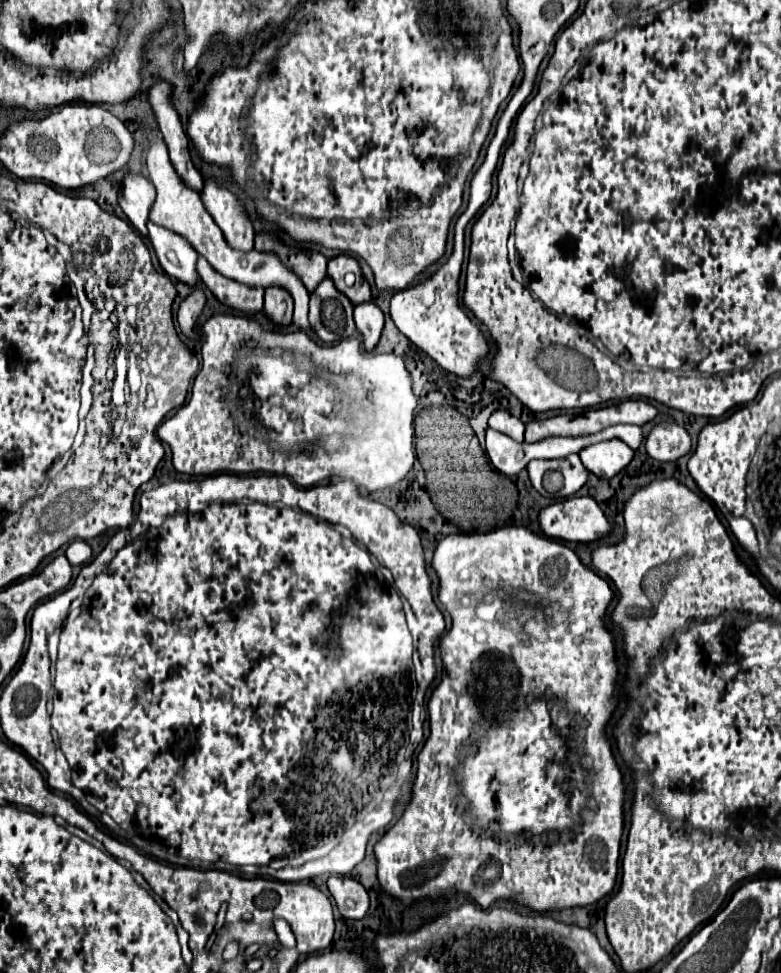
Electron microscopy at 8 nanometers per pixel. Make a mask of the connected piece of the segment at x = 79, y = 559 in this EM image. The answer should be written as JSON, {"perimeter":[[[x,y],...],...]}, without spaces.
{"perimeter":[[[74,541],[68,549],[66,549],[66,557],[70,561],[70,565],[84,565],[90,561],[92,557],[92,549],[88,543],[84,541]]]}

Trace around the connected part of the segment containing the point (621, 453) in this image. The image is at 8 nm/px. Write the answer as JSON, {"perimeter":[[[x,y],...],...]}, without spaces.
{"perimeter":[[[610,439],[584,447],[578,455],[588,471],[592,471],[598,477],[610,479],[632,461],[634,451],[620,439]]]}

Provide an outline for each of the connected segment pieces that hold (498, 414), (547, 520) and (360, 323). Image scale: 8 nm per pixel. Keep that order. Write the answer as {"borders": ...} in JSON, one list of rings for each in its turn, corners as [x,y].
{"borders":[[[[494,411],[490,415],[490,427],[504,435],[510,435],[516,441],[524,441],[524,423],[508,411]]],[[[568,497],[538,513],[540,531],[562,541],[596,541],[610,531],[604,511],[592,497]]],[[[374,299],[364,301],[360,305],[354,307],[354,321],[358,331],[362,333],[364,339],[364,347],[368,351],[372,351],[380,339],[382,327],[384,327],[384,313],[382,309],[376,305]]]]}

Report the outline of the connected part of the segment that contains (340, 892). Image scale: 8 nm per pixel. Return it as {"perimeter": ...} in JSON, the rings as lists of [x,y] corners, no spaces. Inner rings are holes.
{"perimeter":[[[332,875],[328,879],[328,891],[334,897],[338,911],[346,919],[362,919],[368,911],[368,893],[352,877]]]}

